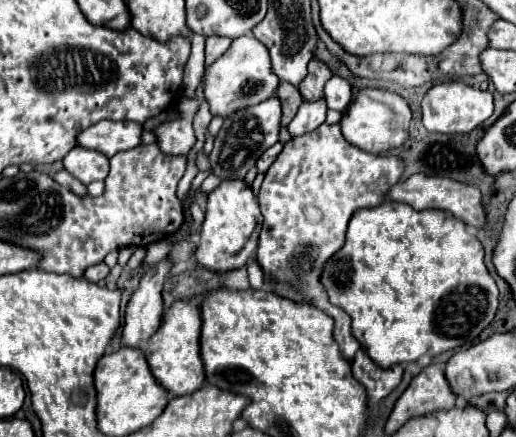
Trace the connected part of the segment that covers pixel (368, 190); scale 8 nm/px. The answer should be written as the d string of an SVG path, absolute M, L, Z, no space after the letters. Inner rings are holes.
M322 123L316 131L294 137L284 145L282 153L266 171L258 195L264 217L256 251L258 263L272 279L290 283L334 319L334 341L348 361L354 359L360 345L350 333L350 317L328 301L328 295L320 285L320 273L328 257L344 245L352 213L380 205L386 191L402 177L402 173L404 163L398 157L370 155L344 139L340 123Z

